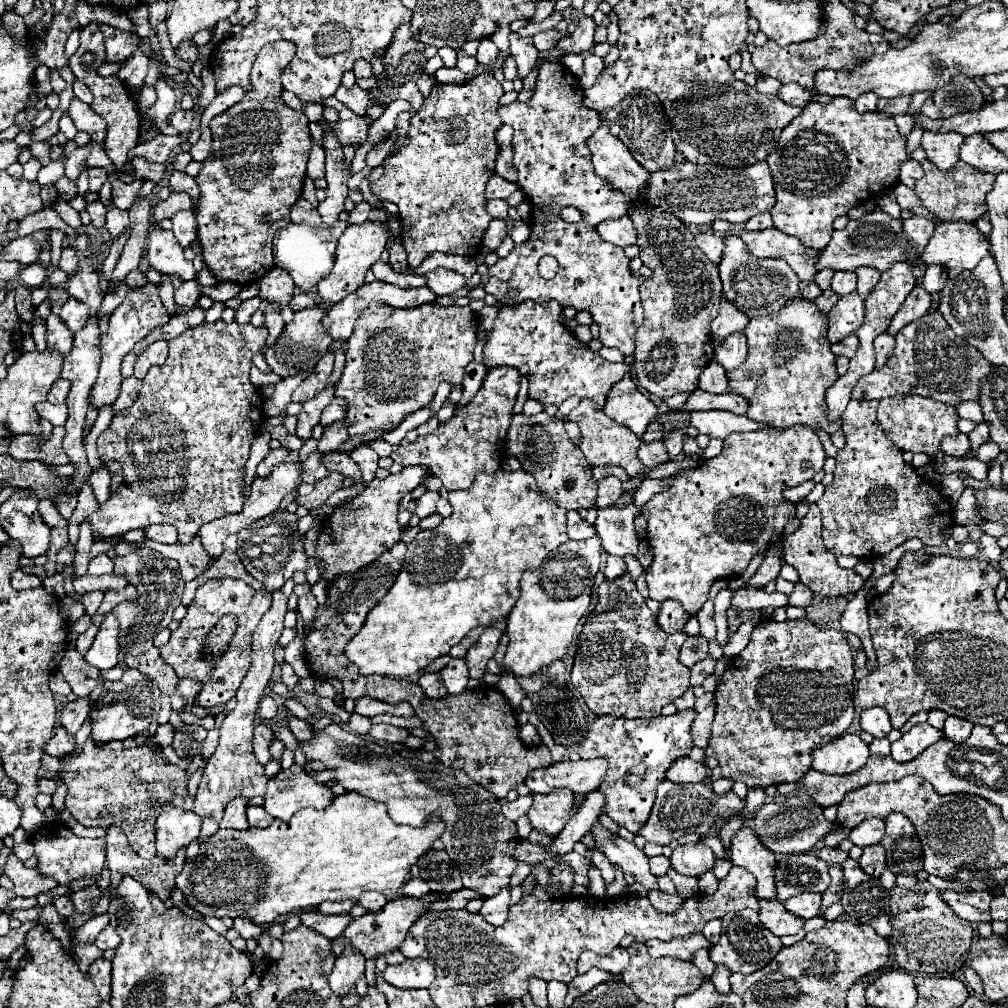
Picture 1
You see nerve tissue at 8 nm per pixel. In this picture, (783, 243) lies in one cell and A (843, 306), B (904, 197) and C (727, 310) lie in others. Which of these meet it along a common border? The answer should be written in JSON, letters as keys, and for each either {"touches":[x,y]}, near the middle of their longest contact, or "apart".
{"A":"apart","B":"apart","C":"apart"}

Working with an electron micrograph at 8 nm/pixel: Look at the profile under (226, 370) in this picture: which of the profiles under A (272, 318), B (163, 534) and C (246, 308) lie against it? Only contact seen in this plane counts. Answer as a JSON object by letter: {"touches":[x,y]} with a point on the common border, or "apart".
{"A":{"touches":[266,336]},"B":{"touches":[165,523]},"C":{"touches":[240,323]}}

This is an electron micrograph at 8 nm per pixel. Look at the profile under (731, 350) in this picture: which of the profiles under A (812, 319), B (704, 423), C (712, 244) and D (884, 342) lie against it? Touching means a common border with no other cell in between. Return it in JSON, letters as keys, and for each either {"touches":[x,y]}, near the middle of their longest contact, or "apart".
{"A":{"touches":[746,354]},"B":"apart","C":"apart","D":"apart"}

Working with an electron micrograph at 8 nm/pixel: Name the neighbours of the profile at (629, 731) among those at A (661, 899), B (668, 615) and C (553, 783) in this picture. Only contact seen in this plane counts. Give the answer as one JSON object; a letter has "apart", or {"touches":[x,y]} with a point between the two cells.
{"A":"apart","B":"apart","C":{"touches":[605,762]}}

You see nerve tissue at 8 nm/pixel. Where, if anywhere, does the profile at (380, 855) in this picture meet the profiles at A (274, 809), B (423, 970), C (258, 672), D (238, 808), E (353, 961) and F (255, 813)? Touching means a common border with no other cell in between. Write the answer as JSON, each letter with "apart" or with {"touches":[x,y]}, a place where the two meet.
{"A":{"touches":[303,809]},"B":"apart","C":{"touches":[210,836]},"D":{"touches":[235,829]},"E":"apart","F":{"touches":[262,827]}}

